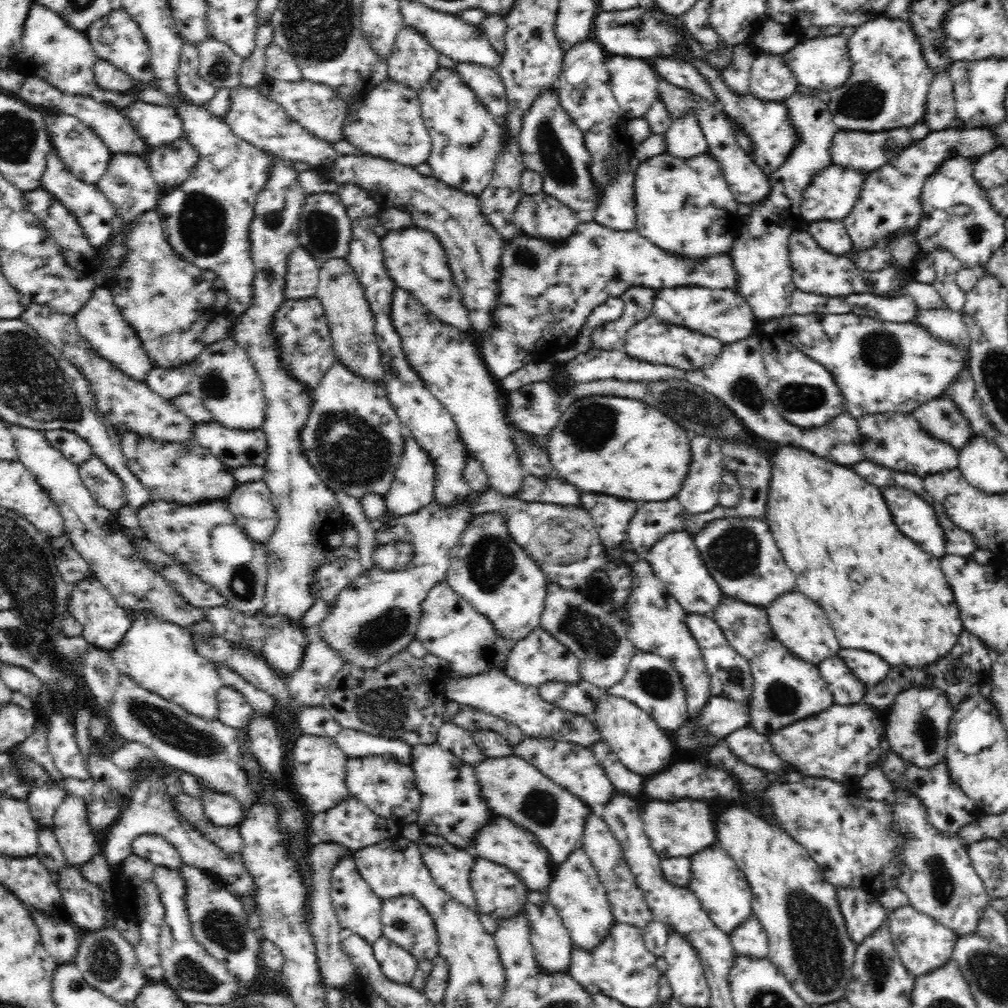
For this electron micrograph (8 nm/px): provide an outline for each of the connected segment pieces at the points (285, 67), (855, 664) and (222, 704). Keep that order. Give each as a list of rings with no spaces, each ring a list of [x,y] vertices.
[[[273,42],[265,48],[265,55],[265,75],[269,79],[298,82],[305,78],[294,56],[283,51]]]
[[[840,649],[839,655],[864,685],[876,686],[887,678],[890,665],[880,656],[856,649]]]
[[[223,686],[218,690],[218,720],[226,723],[226,726],[242,729],[247,727],[253,719],[252,707],[248,705],[246,698],[236,690]]]

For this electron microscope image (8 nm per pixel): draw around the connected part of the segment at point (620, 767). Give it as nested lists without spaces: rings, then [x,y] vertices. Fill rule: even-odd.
[[[596,740],[590,747],[615,788],[638,799],[644,786],[644,778],[628,770],[606,741]]]

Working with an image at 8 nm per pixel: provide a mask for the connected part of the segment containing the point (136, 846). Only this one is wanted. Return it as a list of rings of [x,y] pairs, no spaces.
[[[142,834],[132,842],[132,854],[150,861],[156,867],[178,869],[184,865],[181,854],[162,836]]]

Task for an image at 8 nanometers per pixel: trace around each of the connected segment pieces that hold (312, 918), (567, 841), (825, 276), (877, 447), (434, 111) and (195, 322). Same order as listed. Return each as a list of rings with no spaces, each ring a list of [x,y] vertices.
[[[320,842],[313,846],[309,860],[311,861],[311,893],[307,898],[308,906],[308,924],[314,947],[316,947],[316,963],[320,970],[322,985],[324,989],[342,988],[348,985],[348,982],[356,974],[356,968],[352,966],[350,958],[345,953],[340,931],[343,929],[338,922],[336,911],[332,904],[331,874],[339,860],[352,856],[353,851],[337,842]]]
[[[514,754],[498,758],[486,757],[474,767],[482,794],[494,814],[510,819],[533,833],[550,853],[554,869],[571,852],[581,848],[586,819],[596,809],[552,782],[526,759]]]
[[[796,226],[789,238],[788,256],[792,265],[792,281],[796,289],[822,294],[826,296],[848,296],[852,292],[870,293],[875,295],[890,292],[900,288],[904,281],[897,278],[891,271],[895,268],[890,266],[890,272],[865,271],[856,265],[852,257],[846,255],[833,255],[828,251],[817,249],[815,238],[808,230]]]
[[[893,411],[868,414],[857,420],[858,430],[864,438],[862,450],[870,462],[880,466],[910,472],[922,478],[930,474],[956,469],[958,466],[958,450],[950,443],[934,438],[924,430],[913,413],[896,413]]]
[[[439,67],[430,78],[428,86],[419,92],[422,117],[431,136],[431,154],[427,164],[432,168],[431,175],[469,195],[479,195],[493,177],[496,159],[502,154],[500,119],[490,115],[490,112],[478,101],[474,93],[463,81],[457,72]]]
[[[156,210],[143,213],[138,216],[136,222],[122,224],[120,235],[124,237],[124,240],[119,249],[122,248],[124,254],[120,258],[120,264],[116,264],[113,280],[107,283],[107,287],[113,294],[115,303],[120,305],[123,317],[136,331],[144,351],[148,354],[154,367],[173,369],[192,361],[195,362],[206,347],[204,330],[211,320],[210,316],[206,316],[206,310],[220,301],[219,295],[204,279],[202,269],[186,259],[182,259],[170,247]]]

